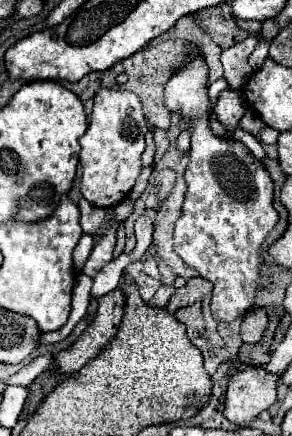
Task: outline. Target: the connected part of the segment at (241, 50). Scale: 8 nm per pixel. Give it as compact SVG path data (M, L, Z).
M248 36L240 44L228 48L228 50L222 50L220 62L224 68L224 80L228 82L228 90L242 90L244 82L248 82L248 78L252 76L252 68L248 64L248 58L254 52L256 44L256 38Z

